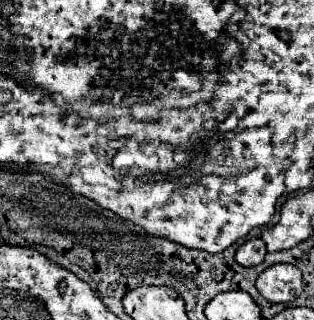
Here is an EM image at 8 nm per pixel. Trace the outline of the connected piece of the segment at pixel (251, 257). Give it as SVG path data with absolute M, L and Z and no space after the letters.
M251 239L237 249L235 261L239 265L259 265L265 259L265 255L267 255L265 243L261 239Z

